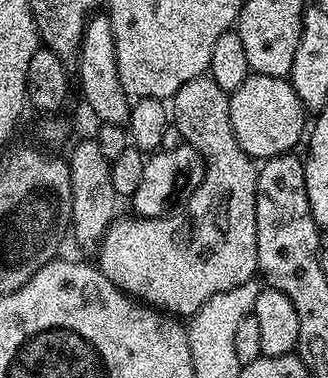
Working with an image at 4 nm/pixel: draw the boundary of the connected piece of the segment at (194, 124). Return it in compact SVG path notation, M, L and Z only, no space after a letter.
M203 74L197 79L187 81L181 89L175 92L171 100L171 123L179 129L182 140L188 146L196 149L201 154L205 162L205 176L203 181L193 190L191 197L187 202L172 213L163 214L157 218L140 218L130 217L131 219L114 218L112 225L107 229L107 233L103 238L95 252L96 266L101 268L103 277L107 277L107 281L111 281L111 285L116 287L128 295L130 299L143 303L147 307L164 311L165 314L174 317L192 317L203 305L203 301L207 301L211 297L215 297L215 293L227 293L227 289L235 289L235 285L243 285L247 281L251 281L258 274L257 270L257 230L255 229L255 193L257 192L257 168L258 164L249 158L247 153L243 153L243 149L239 145L239 141L235 141L235 129L231 129L231 113L229 112L229 95L223 89L219 89L219 85L215 85L215 81L210 79L208 74Z

